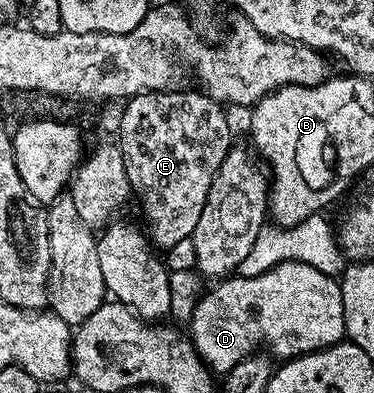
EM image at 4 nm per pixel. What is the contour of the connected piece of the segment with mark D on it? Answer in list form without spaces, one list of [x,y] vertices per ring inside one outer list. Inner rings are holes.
[[[282,262],[260,275],[234,275],[220,282],[212,291],[197,300],[190,316],[190,338],[201,359],[218,375],[225,375],[242,360],[251,358],[261,346],[266,347],[278,360],[289,361],[314,351],[321,351],[341,342],[345,329],[345,305],[339,282],[304,262]]]

